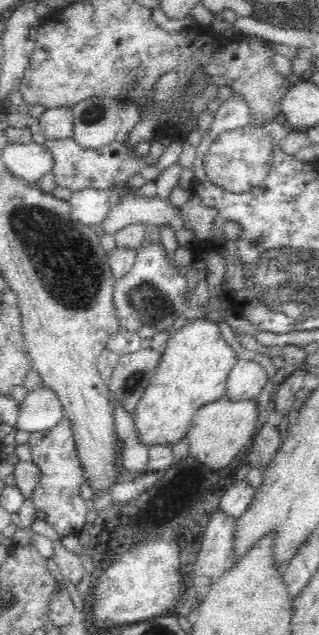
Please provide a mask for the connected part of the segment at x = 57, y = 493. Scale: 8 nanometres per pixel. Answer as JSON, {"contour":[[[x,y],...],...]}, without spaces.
{"contour":[[[63,416],[62,420],[50,430],[33,432],[29,437],[32,462],[40,468],[41,478],[35,492],[30,497],[34,509],[44,511],[44,521],[60,537],[78,536],[86,525],[88,503],[81,496],[80,486],[86,483],[83,466],[76,452],[74,435],[70,421]]]}

